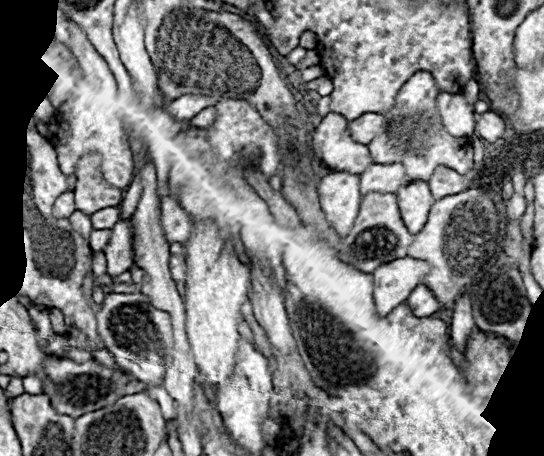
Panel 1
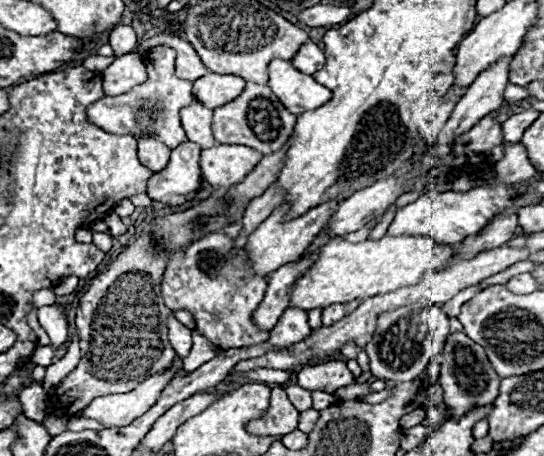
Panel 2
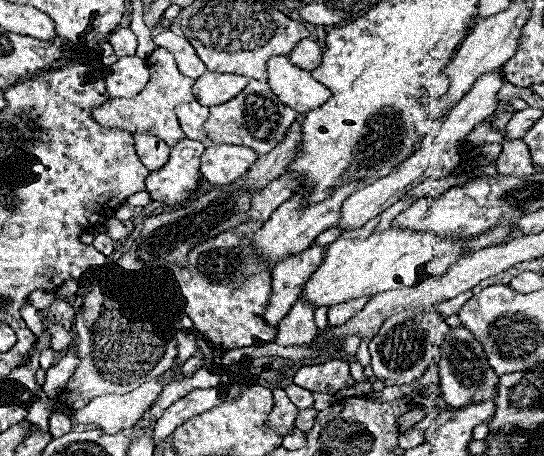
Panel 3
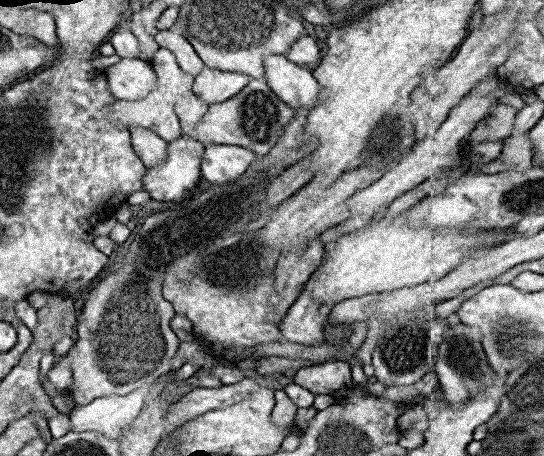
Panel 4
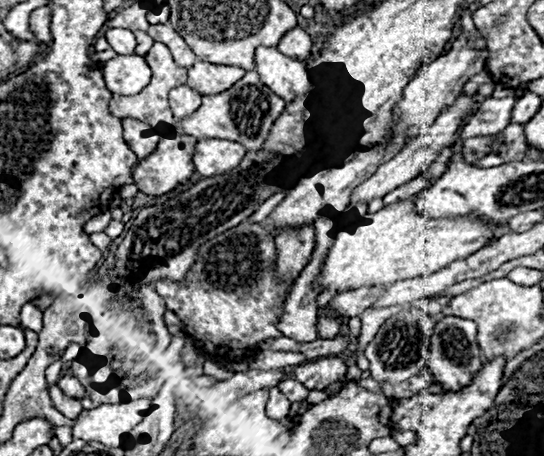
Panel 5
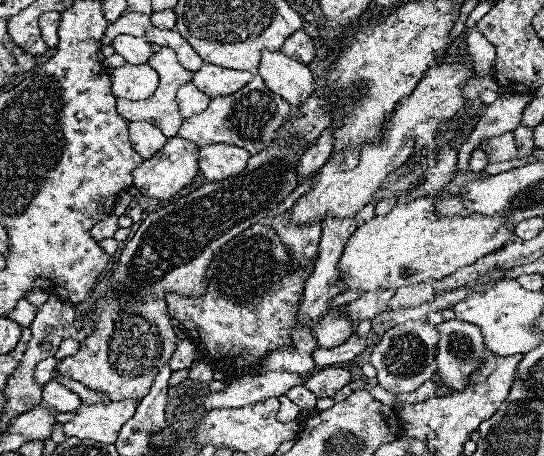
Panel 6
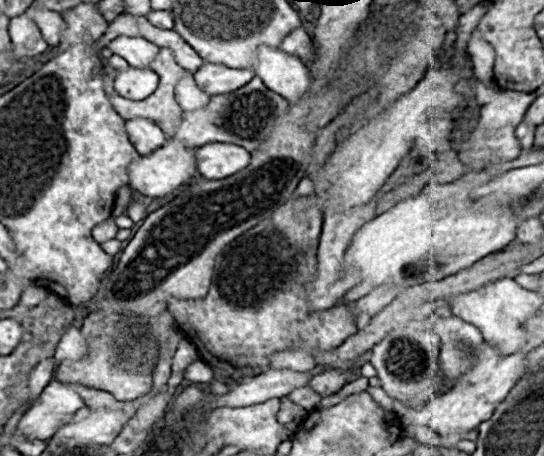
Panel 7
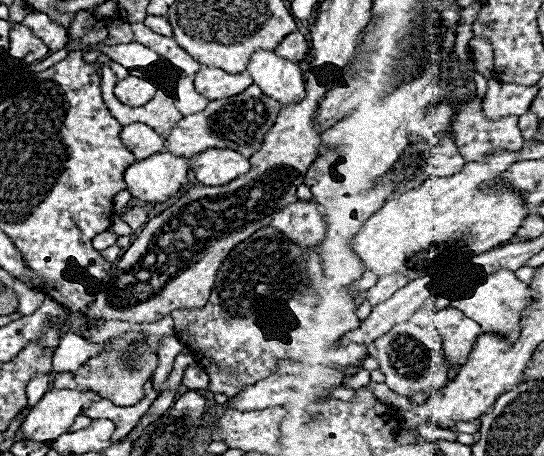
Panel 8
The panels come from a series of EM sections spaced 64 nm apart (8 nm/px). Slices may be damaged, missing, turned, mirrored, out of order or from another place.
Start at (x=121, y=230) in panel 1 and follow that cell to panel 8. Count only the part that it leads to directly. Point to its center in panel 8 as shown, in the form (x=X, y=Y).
(x=328, y=378)

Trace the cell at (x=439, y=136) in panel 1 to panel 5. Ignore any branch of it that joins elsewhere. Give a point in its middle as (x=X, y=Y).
(x=153, y=107)

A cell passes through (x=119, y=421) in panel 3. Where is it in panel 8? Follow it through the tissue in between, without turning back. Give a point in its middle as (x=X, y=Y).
(x=96, y=439)

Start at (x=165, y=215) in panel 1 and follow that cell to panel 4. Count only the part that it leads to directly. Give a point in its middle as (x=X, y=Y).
(x=301, y=325)

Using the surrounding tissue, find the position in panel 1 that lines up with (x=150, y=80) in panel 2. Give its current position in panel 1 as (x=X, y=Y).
(x=441, y=142)

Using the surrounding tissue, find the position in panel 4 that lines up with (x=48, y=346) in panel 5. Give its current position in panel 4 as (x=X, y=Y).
(x=41, y=341)

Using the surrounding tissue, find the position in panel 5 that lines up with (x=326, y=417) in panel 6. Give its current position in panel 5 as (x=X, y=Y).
(x=319, y=412)

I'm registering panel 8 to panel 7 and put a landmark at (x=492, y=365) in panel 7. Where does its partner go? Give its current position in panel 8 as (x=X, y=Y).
(x=493, y=358)

